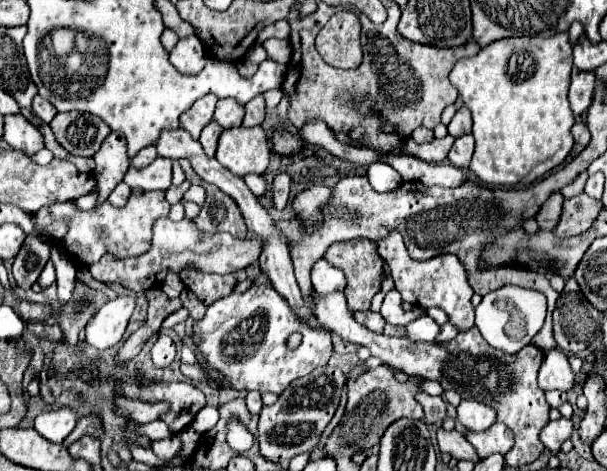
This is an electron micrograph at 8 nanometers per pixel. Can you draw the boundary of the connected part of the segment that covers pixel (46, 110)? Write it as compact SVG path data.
M36 96L36 98L34 98L32 110L34 110L36 116L40 116L44 122L50 122L50 120L54 118L54 114L56 114L56 108L54 108L48 100L44 100L42 96Z

